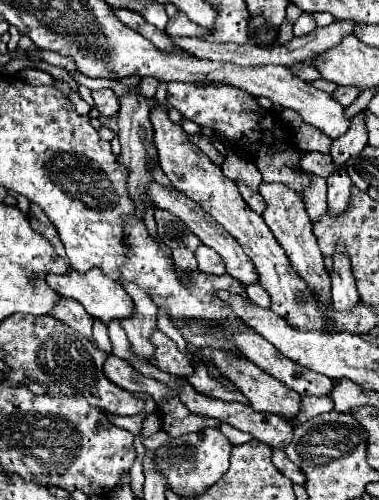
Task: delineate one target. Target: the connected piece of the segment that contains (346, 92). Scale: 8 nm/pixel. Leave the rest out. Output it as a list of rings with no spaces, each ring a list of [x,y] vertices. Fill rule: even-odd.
[[[343,86],[343,88],[337,88],[333,92],[333,98],[343,106],[347,108],[349,104],[353,104],[353,100],[359,96],[359,90],[353,90],[353,86]]]

